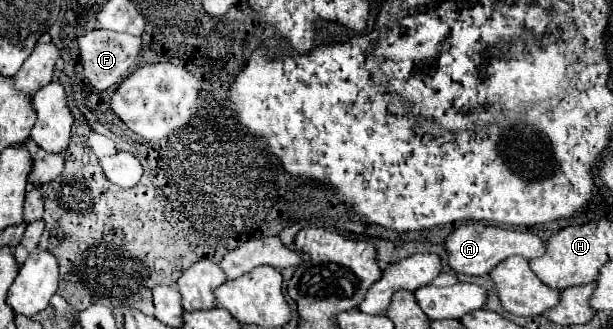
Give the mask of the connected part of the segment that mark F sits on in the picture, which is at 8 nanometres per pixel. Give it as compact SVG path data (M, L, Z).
M93 30L85 32L79 40L79 56L83 62L83 74L87 82L95 88L111 88L121 84L125 74L133 70L133 66L139 60L141 54L141 38L129 36L129 34L119 34L113 30Z

